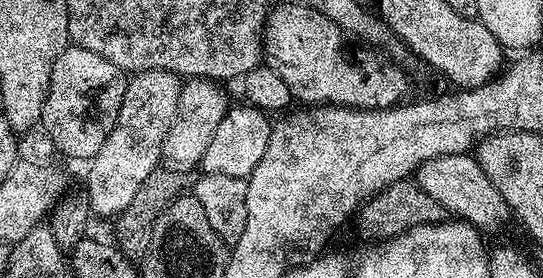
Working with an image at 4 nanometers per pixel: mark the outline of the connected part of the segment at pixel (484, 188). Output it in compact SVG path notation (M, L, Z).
M475 155L435 156L416 169L414 180L426 194L434 198L435 202L440 203L448 214L472 225L477 230L496 228L510 216L508 203L502 198L494 182L490 182L486 170L482 170L480 161Z

